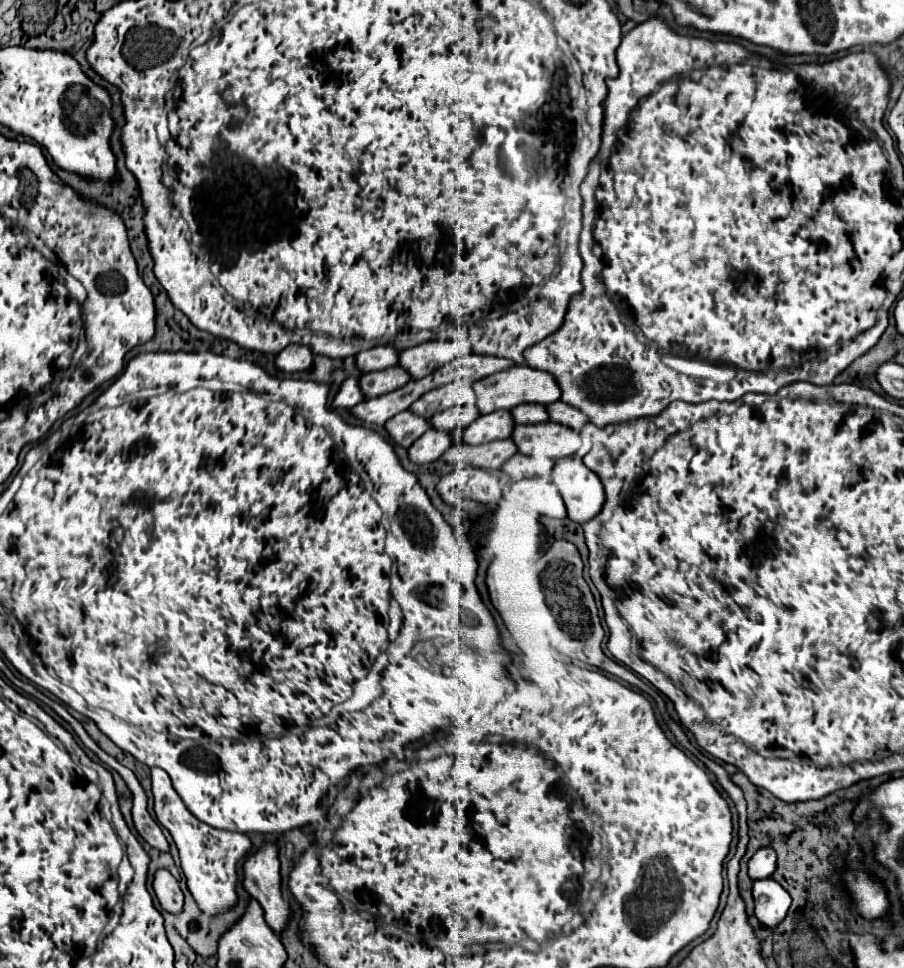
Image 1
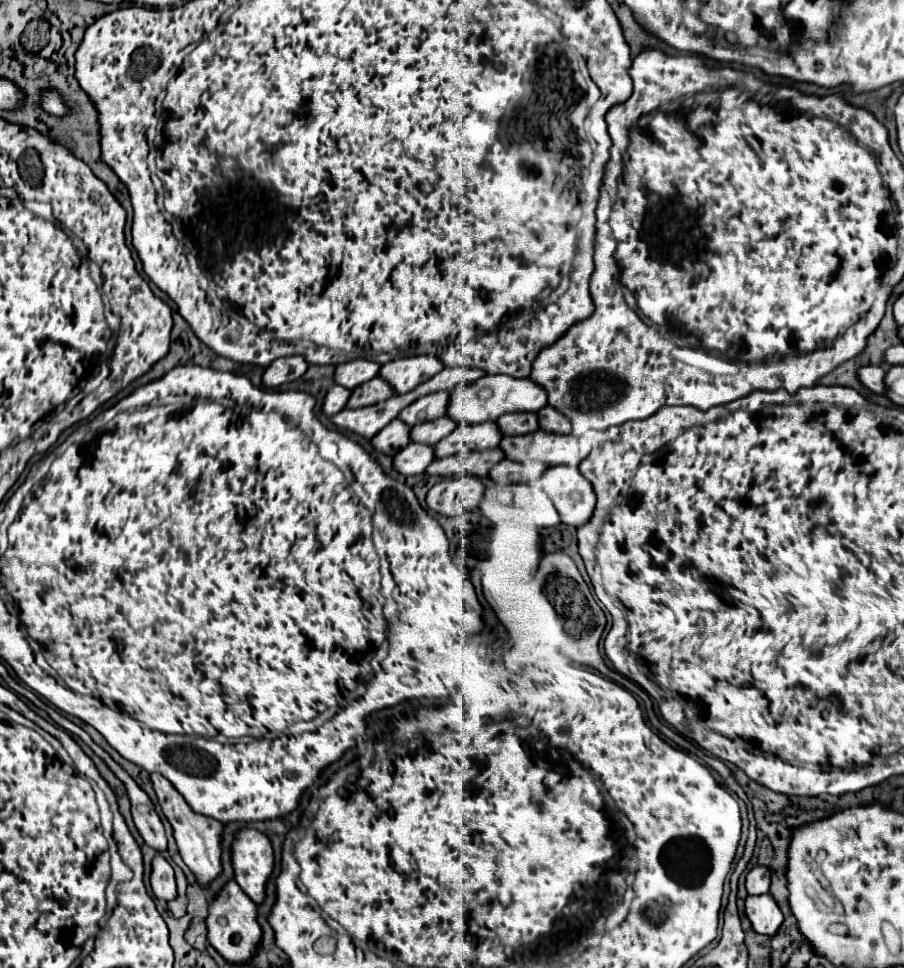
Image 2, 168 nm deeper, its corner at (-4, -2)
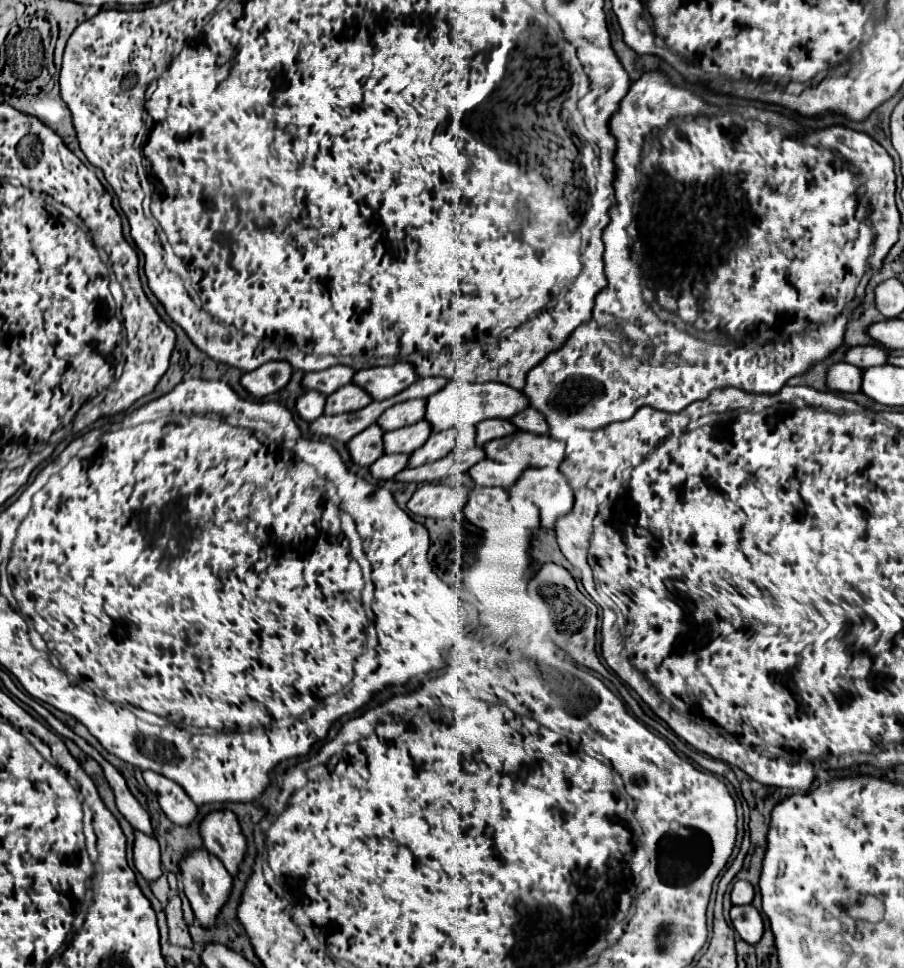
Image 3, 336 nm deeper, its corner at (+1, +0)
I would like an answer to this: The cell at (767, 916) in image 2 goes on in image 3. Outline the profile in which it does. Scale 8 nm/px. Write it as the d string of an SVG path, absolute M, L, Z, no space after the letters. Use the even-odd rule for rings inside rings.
M742 905L742 907L732 907L730 911L732 927L734 931L750 945L758 943L762 933L764 933L764 923L762 915L752 907L752 905Z

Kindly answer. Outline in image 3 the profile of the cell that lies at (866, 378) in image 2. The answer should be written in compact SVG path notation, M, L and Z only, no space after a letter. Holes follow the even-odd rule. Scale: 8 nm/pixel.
M834 363L826 371L826 387L838 393L856 393L860 391L860 373L862 369L848 363Z

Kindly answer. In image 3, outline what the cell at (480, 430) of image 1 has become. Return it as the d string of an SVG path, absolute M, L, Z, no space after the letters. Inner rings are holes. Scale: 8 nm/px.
M450 429L450 431L440 431L440 433L434 433L432 437L428 437L428 441L416 449L416 453L412 453L408 457L408 463L406 467L420 467L424 463L432 463L432 461L438 461L440 457L444 457L448 451L452 451L456 445L456 429Z

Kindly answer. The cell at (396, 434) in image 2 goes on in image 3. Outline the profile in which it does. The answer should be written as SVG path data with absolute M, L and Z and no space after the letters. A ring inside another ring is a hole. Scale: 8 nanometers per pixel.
M370 425L368 429L364 429L364 433L358 433L356 437L352 437L346 447L350 453L350 459L360 465L372 465L382 453L384 453L384 431L378 425Z

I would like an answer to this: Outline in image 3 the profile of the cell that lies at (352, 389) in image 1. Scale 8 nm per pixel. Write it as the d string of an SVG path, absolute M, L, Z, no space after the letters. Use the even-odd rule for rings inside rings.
M306 391L304 395L300 395L296 399L296 411L298 415L304 419L304 421L314 421L322 415L322 409L324 409L324 401L326 397L316 393L316 391Z

